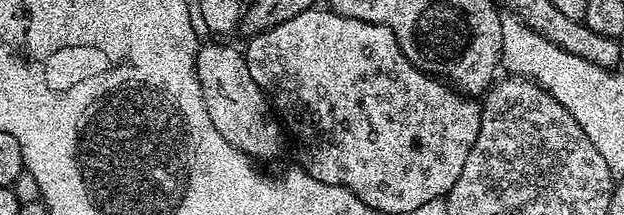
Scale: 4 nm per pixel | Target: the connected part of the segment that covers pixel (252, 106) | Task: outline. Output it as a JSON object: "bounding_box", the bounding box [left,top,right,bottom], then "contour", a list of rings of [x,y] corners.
{"bounding_box":[195,42,285,161],"contour":[[[227,42],[209,43],[200,47],[195,59],[195,69],[201,82],[205,110],[209,110],[213,126],[221,130],[221,138],[225,138],[225,142],[237,146],[237,150],[251,157],[252,161],[273,159],[283,148],[285,132],[268,97],[259,89],[257,82],[253,82],[246,55],[240,49],[238,52],[237,49],[230,48]]]}

